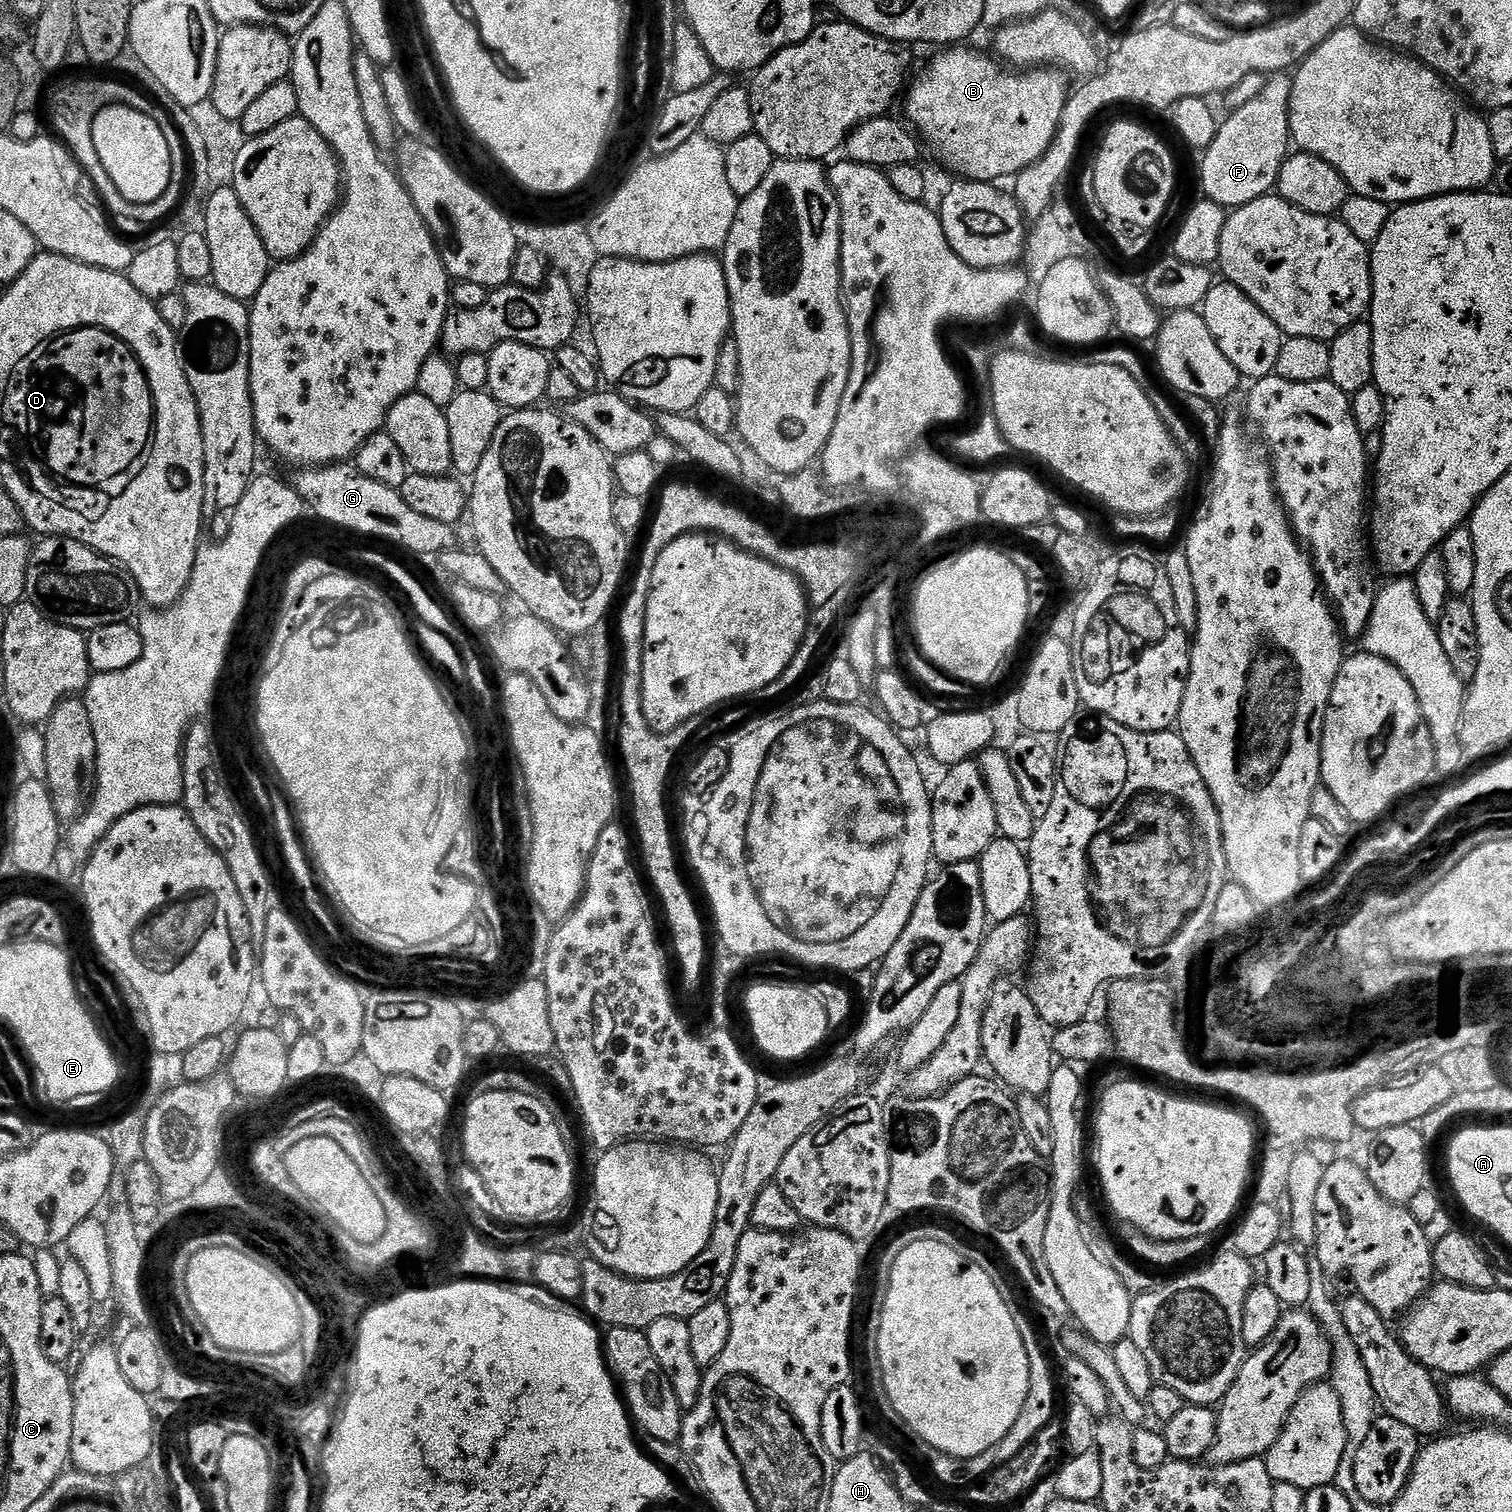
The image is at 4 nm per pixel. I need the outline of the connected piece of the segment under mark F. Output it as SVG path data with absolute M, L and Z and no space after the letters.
M1273 73L1269 77L1268 82L1261 94L1254 98L1253 101L1246 103L1240 108L1233 109L1229 114L1228 118L1224 121L1221 121L1221 124L1217 127L1216 136L1214 142L1208 147L1208 149L1203 153L1202 166L1200 168L1200 184L1204 187L1203 195L1207 199L1213 200L1215 204L1220 204L1225 208L1225 210L1235 210L1246 206L1250 202L1254 202L1258 198L1269 195L1275 189L1276 183L1278 182L1278 174L1285 161L1287 160L1290 149L1292 146L1291 143L1291 98L1292 98L1292 80L1285 73Z

